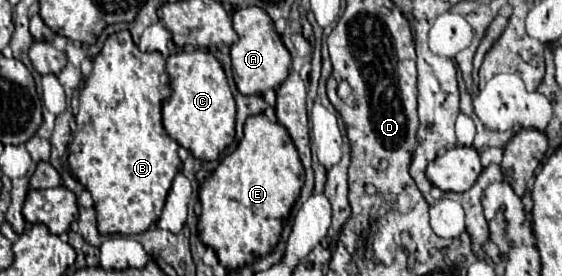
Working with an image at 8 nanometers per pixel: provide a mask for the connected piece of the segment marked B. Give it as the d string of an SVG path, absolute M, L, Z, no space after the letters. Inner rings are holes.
M129 30L107 36L103 50L93 58L91 76L79 90L79 112L75 114L77 130L67 148L67 162L73 176L93 196L97 228L103 236L145 232L161 216L169 186L181 170L181 160L177 156L179 144L167 136L161 122L161 106L169 94L171 86L165 72L165 58L159 52L141 52L131 40Z

